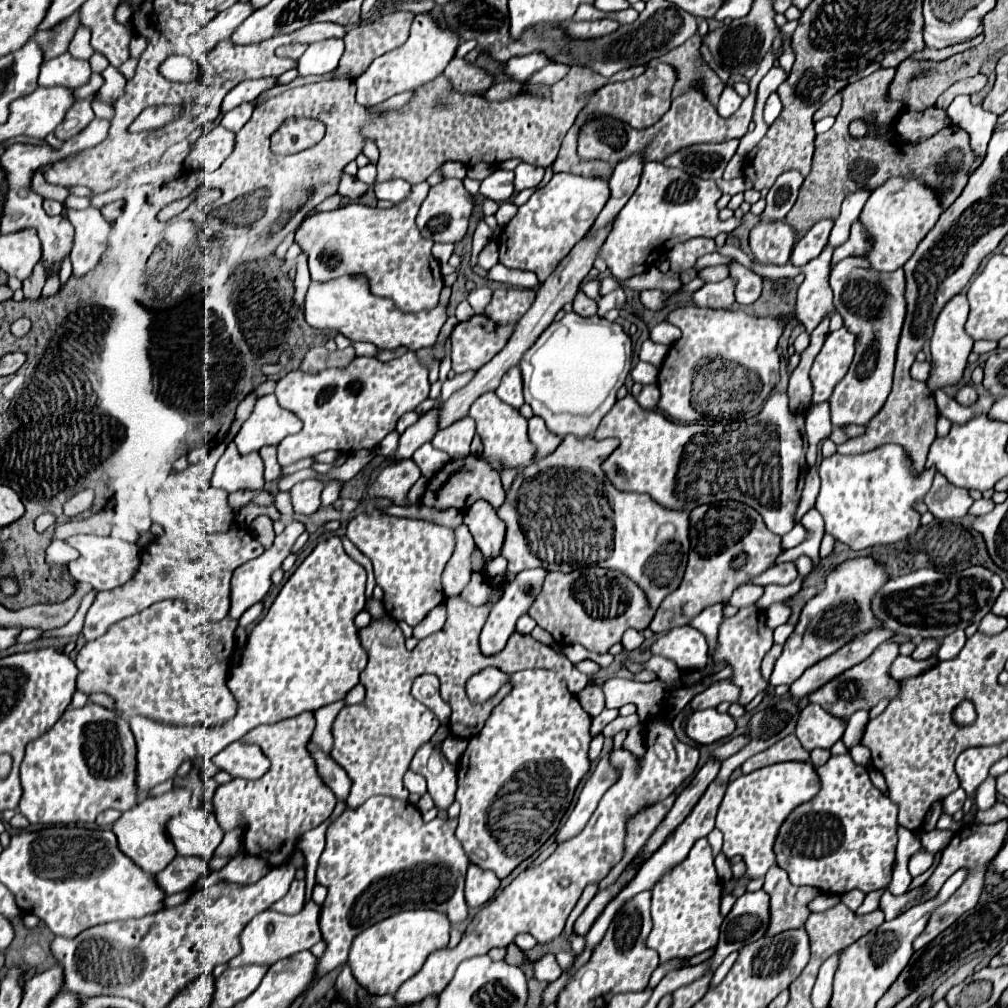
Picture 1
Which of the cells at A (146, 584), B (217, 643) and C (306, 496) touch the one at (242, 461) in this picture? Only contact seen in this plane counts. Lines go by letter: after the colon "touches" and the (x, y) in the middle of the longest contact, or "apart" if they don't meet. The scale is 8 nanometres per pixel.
A: touches (214, 487)
B: apart
C: apart

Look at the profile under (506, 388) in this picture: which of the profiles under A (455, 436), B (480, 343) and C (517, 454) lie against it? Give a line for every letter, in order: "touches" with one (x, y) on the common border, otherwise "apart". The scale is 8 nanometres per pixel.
A: apart
B: apart
C: touches (505, 402)

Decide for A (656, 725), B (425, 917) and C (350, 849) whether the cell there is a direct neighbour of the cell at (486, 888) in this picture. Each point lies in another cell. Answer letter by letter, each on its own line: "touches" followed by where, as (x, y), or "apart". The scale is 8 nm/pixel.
A: touches (485, 904)
B: apart
C: touches (463, 888)

